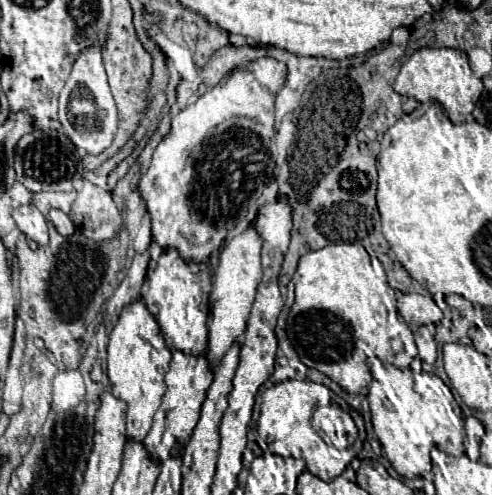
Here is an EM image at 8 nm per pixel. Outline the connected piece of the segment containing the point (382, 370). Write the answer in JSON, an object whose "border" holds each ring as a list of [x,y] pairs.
{"border":[[[372,357],[368,359],[368,367],[372,371],[372,383],[368,387],[368,402],[372,409],[372,423],[374,423],[374,433],[378,441],[382,443],[382,449],[392,463],[392,467],[398,471],[398,475],[406,479],[414,477],[424,477],[432,473],[430,456],[432,460],[432,450],[434,447],[448,453],[448,455],[462,455],[464,453],[464,441],[460,441],[460,429],[464,429],[464,419],[460,413],[460,405],[454,401],[454,395],[446,387],[446,383],[432,373],[424,373],[424,377],[412,373],[410,369],[400,371],[394,365],[384,365],[380,359]]]}

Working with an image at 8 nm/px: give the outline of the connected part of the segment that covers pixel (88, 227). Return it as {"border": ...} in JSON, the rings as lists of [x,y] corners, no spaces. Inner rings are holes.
{"border":[[[84,181],[82,189],[78,191],[76,201],[72,203],[70,219],[88,239],[94,241],[112,239],[122,225],[112,193],[92,185],[90,181]]]}

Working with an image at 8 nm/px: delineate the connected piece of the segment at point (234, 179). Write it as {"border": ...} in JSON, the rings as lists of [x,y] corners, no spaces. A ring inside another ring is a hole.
{"border":[[[260,57],[248,65],[234,69],[212,91],[206,91],[198,101],[172,117],[170,133],[158,143],[146,175],[140,179],[140,195],[152,215],[152,237],[162,247],[176,247],[184,259],[208,261],[210,253],[222,245],[248,207],[254,205],[272,173],[276,143],[274,143],[274,99],[286,81],[286,65]]]}

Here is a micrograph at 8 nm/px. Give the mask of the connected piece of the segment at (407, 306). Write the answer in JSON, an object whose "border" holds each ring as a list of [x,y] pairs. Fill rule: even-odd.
{"border":[[[398,293],[398,313],[410,327],[420,327],[428,323],[440,323],[442,311],[430,295],[418,293]]]}

